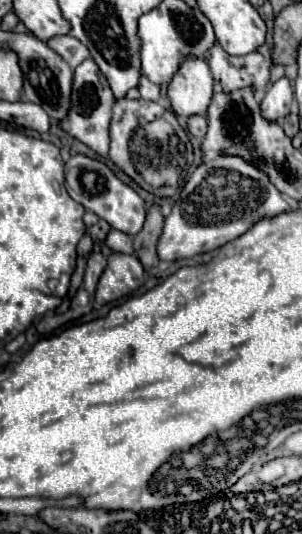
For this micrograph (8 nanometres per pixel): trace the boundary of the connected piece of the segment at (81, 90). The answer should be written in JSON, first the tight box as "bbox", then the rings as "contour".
{"bbox":[64,58,116,156],"contour":[[[88,58],[74,70],[74,84],[72,84],[72,114],[68,114],[68,122],[64,122],[64,130],[92,148],[96,154],[106,156],[108,154],[108,126],[112,118],[112,108],[116,104],[116,98],[112,96],[112,90],[100,72],[98,64]]]}

